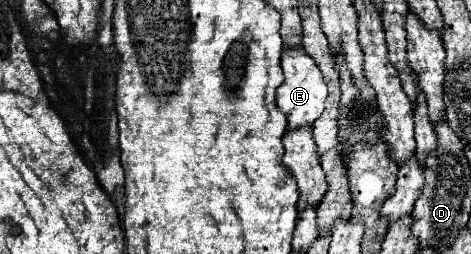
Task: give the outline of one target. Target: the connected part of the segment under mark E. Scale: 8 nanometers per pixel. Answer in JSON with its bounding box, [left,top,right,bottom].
[277,49,327,131]

